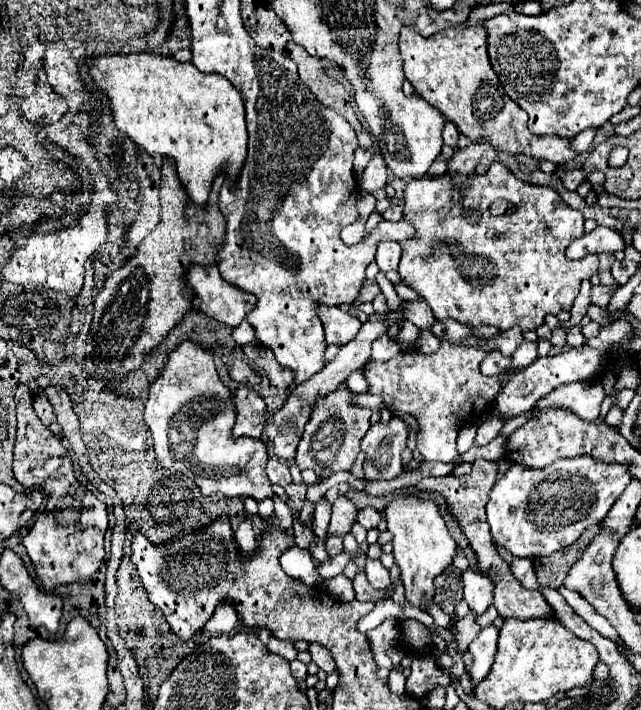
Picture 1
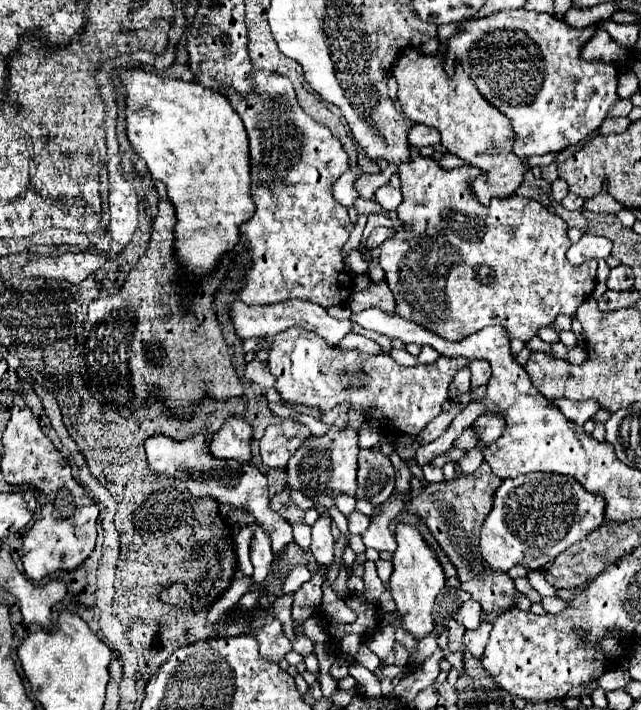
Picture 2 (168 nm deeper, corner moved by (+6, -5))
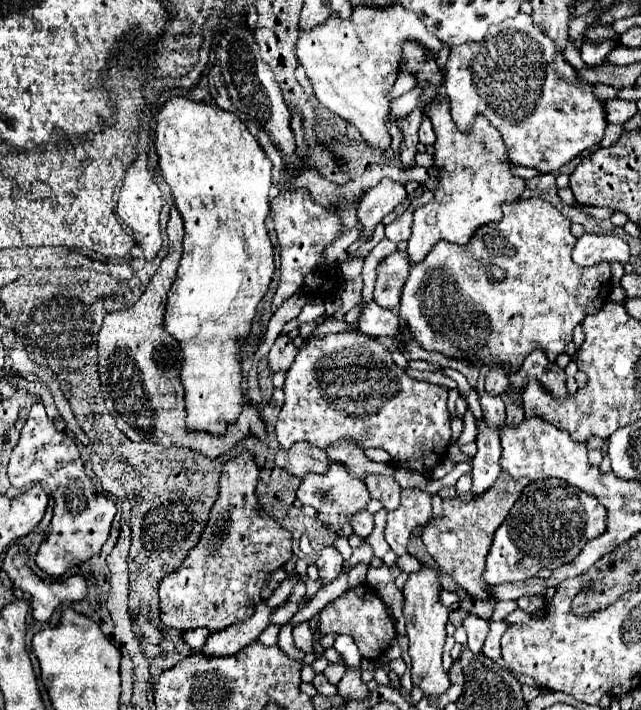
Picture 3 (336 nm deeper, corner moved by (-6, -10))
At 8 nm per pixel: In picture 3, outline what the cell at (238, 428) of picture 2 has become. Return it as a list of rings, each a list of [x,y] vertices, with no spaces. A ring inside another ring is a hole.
[[[242,451],[238,457],[224,463],[220,473],[220,495],[210,511],[210,519],[200,543],[188,553],[184,563],[174,573],[168,573],[160,583],[160,619],[164,625],[180,631],[188,631],[192,627],[210,627],[210,631],[220,631],[236,621],[250,617],[256,603],[260,601],[260,591],[268,585],[268,575],[280,569],[284,559],[288,559],[292,545],[290,533],[260,511],[254,495],[256,481],[258,465],[250,451]]]

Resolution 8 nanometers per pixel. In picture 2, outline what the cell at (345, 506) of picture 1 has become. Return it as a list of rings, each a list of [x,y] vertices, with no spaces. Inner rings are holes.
[[[320,516],[320,520],[312,526],[312,544],[310,552],[314,554],[318,566],[330,566],[334,562],[334,536],[330,532],[330,518]]]

